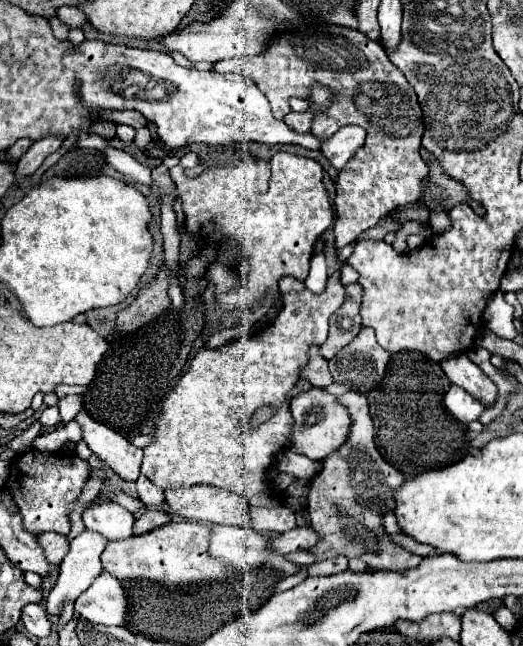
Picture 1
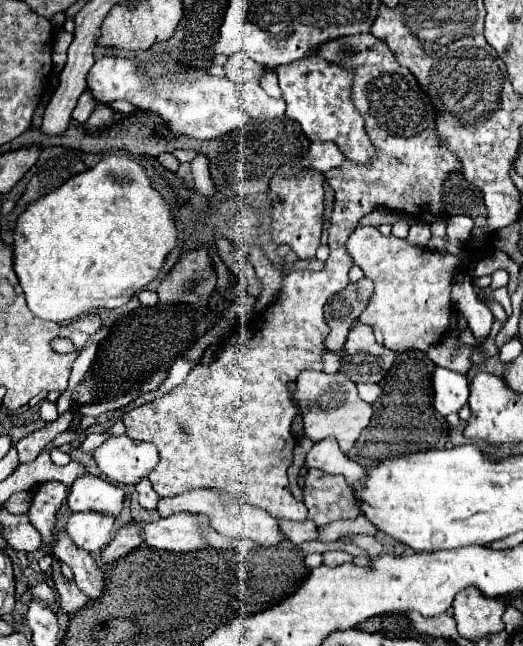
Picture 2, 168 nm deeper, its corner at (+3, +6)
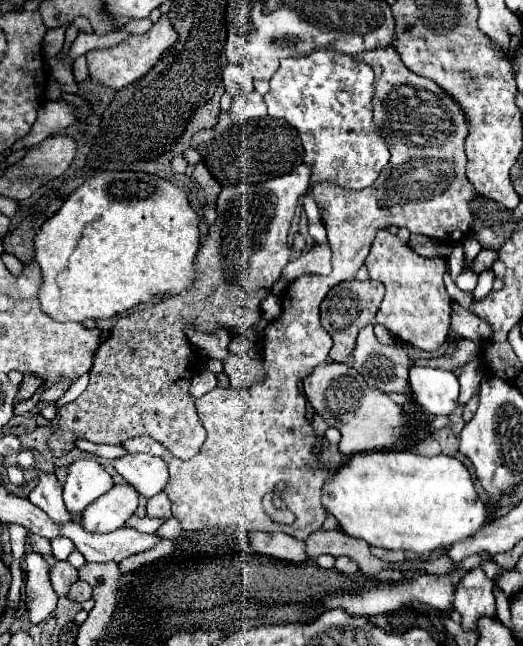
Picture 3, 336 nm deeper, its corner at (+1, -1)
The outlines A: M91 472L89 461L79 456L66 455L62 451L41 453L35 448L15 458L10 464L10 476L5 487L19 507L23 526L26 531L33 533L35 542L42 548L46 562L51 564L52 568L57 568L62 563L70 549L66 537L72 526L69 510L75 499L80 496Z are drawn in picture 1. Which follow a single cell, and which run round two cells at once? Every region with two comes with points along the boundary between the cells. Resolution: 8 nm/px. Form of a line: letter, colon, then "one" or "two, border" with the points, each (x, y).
A: two, border (34, 535), (43, 531), (53, 531), (65, 536)

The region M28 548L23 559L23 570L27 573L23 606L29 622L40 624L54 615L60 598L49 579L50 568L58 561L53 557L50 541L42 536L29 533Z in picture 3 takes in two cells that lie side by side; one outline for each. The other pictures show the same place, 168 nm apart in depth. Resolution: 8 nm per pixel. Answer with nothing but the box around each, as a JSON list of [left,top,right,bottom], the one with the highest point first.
[[28,534,58,567],[23,550,60,624]]

